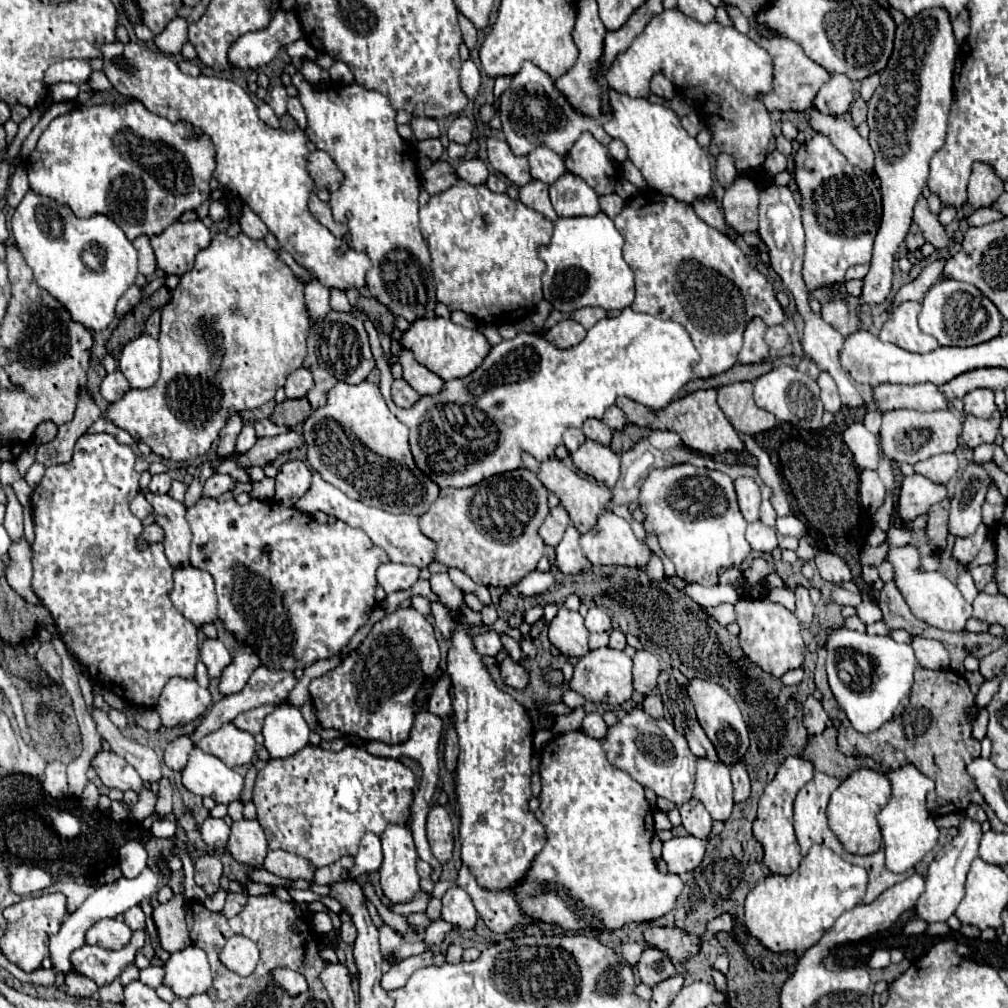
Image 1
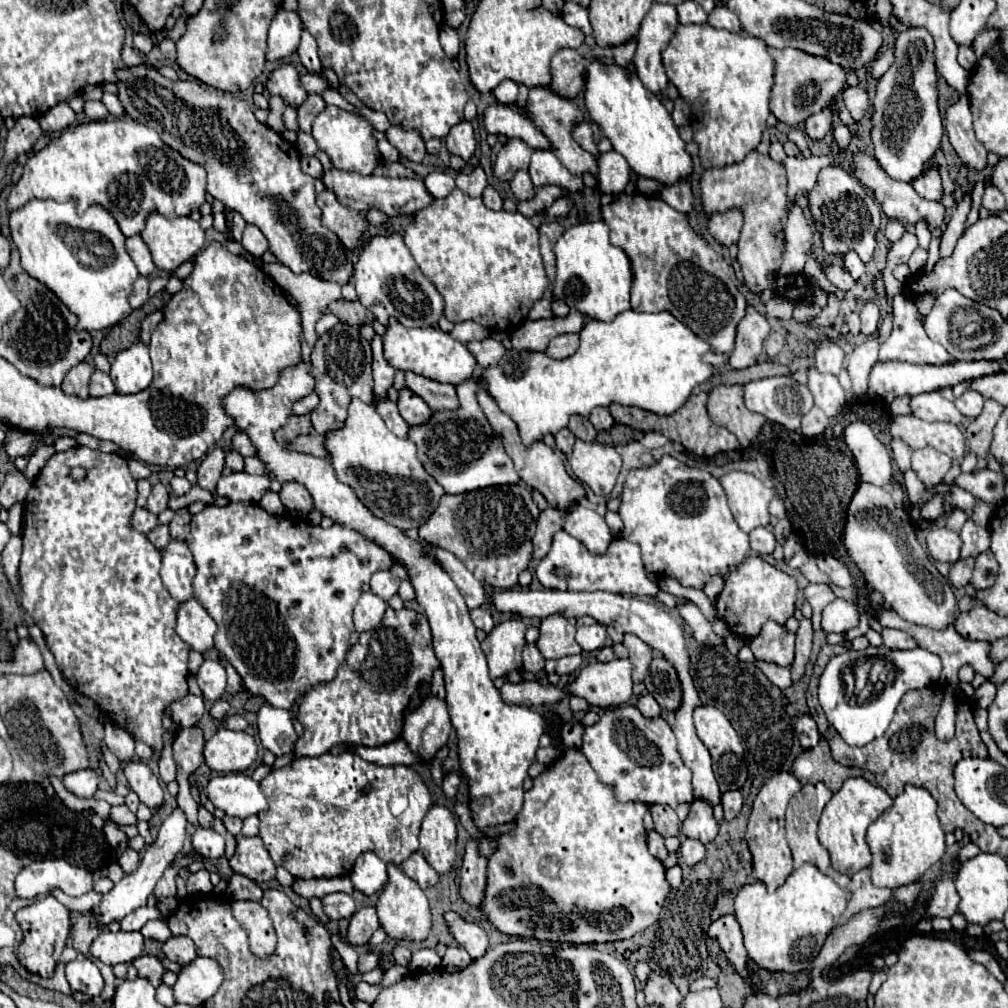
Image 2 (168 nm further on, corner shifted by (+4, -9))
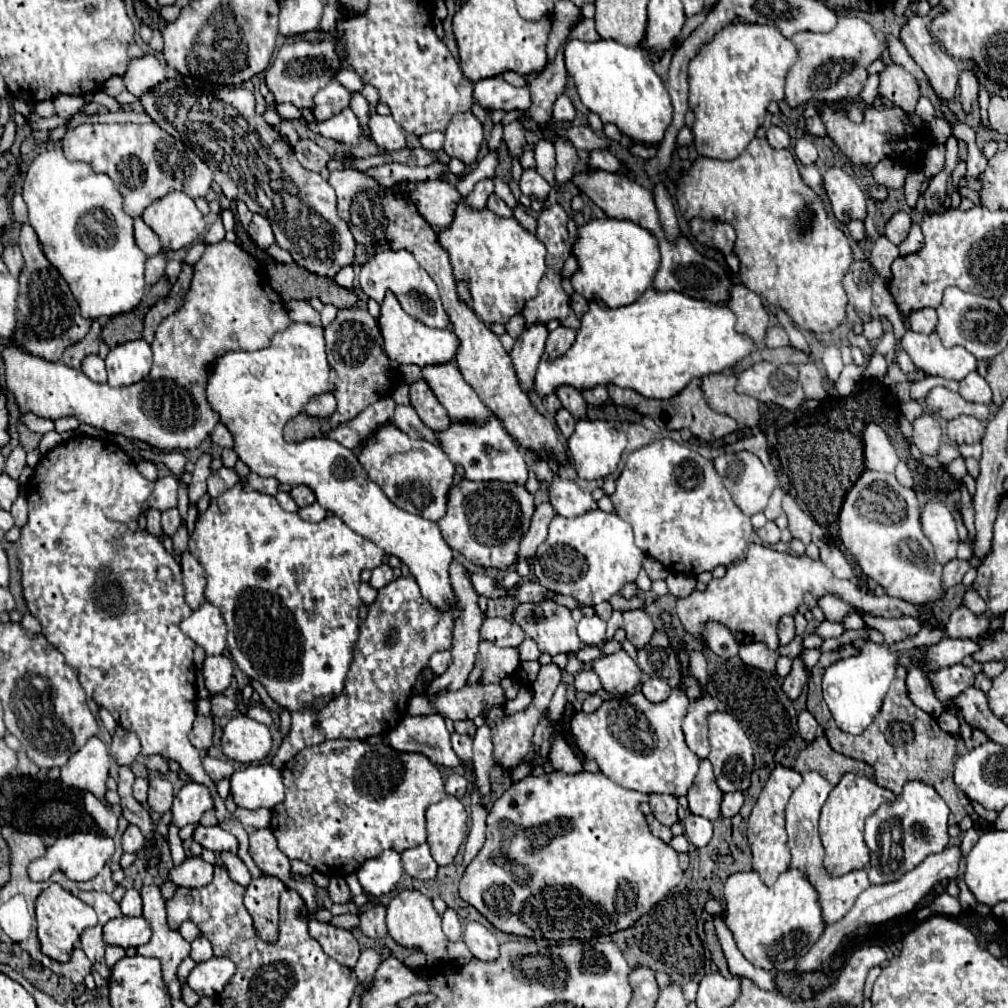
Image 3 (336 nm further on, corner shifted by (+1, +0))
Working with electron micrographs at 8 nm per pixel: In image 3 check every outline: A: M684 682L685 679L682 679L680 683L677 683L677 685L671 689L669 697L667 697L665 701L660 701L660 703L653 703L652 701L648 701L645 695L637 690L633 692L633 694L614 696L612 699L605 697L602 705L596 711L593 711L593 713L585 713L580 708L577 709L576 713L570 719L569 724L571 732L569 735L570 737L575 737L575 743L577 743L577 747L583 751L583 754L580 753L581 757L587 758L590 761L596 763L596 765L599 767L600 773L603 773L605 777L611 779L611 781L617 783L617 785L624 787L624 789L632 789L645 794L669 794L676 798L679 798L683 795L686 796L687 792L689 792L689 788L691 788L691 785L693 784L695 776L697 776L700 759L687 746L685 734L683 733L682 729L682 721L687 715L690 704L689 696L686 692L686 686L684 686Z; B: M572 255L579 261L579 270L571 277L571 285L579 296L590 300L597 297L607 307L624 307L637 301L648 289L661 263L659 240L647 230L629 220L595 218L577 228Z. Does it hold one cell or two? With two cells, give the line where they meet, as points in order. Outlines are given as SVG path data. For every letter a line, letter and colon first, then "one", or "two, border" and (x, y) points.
A: one
B: one

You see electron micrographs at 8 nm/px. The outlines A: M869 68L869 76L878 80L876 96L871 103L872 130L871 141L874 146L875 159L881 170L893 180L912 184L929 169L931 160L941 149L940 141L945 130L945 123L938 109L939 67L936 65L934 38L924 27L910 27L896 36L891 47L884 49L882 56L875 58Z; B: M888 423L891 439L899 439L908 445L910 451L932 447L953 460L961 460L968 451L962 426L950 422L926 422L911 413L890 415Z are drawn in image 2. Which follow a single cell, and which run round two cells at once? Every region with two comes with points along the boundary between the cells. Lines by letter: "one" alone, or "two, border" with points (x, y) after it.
A: two, border (891, 46), (894, 59), (878, 80)
B: one

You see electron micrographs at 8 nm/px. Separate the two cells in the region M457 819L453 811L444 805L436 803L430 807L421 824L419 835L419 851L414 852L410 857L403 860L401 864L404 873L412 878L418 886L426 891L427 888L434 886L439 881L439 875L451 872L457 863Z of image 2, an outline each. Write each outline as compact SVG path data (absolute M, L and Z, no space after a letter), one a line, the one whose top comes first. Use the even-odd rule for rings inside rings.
M436 803L421 824L419 851L438 875L451 872L457 863L457 819L453 811Z
M421 851L414 852L414 854L403 860L399 865L404 870L404 873L409 878L412 878L414 882L417 882L423 891L436 885L439 881L438 872L426 862Z

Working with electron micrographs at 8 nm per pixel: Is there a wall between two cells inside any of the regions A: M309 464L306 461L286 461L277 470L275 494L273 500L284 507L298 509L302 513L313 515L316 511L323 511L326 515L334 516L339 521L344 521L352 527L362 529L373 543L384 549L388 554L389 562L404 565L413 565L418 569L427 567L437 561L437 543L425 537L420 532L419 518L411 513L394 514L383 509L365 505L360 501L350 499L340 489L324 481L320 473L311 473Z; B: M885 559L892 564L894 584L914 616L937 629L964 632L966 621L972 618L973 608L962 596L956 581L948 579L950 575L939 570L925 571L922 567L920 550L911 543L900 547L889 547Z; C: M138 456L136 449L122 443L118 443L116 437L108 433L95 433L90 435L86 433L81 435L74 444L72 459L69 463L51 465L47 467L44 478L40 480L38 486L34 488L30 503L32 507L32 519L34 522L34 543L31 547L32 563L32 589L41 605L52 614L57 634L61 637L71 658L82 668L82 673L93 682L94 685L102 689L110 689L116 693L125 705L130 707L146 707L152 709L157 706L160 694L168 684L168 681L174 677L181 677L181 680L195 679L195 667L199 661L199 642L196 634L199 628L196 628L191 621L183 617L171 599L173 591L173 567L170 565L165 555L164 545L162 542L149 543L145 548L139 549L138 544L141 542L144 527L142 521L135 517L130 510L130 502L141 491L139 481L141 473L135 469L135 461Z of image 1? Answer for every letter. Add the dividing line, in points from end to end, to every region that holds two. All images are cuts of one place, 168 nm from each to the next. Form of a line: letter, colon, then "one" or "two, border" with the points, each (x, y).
A: two, border (312, 473), (311, 483), (307, 491), (294, 505)
B: one
C: one

